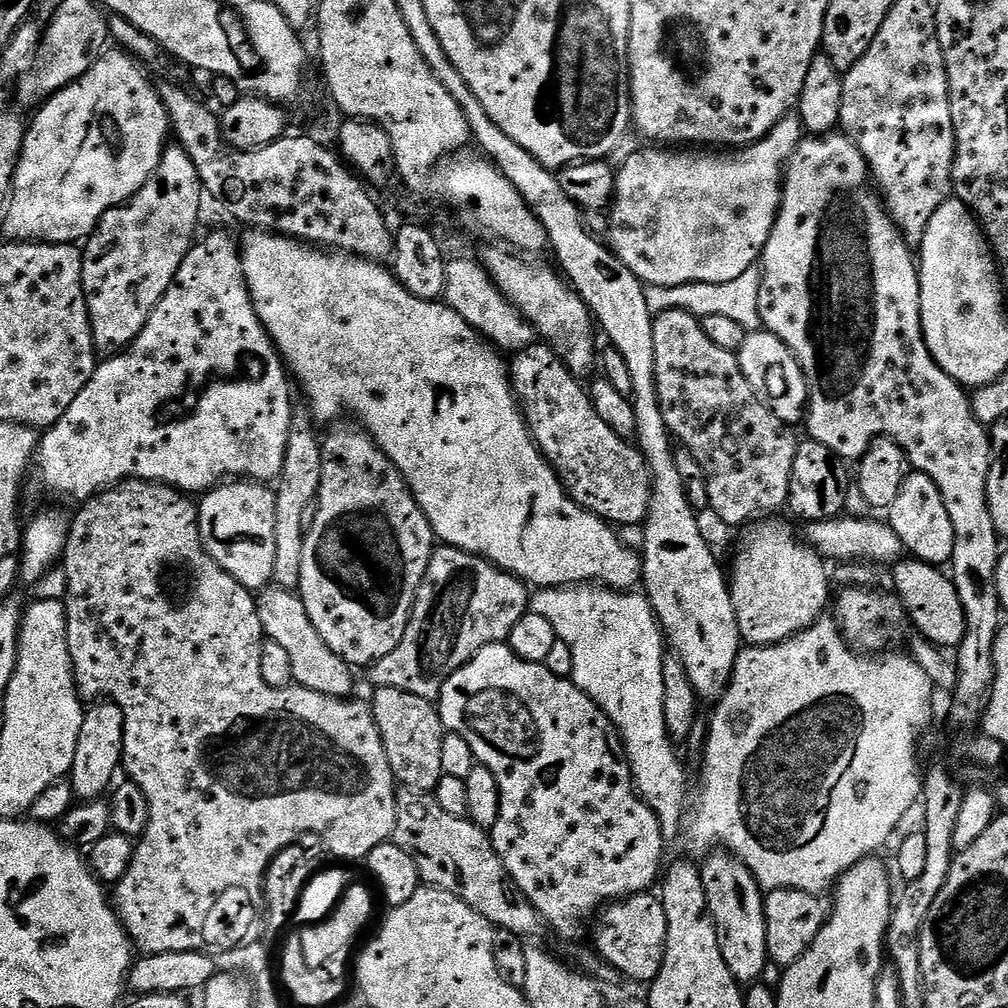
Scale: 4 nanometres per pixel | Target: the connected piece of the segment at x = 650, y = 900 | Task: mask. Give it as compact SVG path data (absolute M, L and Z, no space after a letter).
M637 894L617 900L609 903L599 913L599 920L594 945L599 959L615 971L617 968L622 975L629 976L632 980L645 980L645 982L655 980L664 961L668 933L663 899L656 897L655 900L652 894Z

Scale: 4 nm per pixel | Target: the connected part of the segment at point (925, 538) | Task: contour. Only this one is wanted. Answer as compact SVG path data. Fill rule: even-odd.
M909 471L902 482L902 490L898 490L898 498L894 498L886 510L886 522L894 534L898 534L904 552L921 560L923 564L944 566L951 561L954 554L954 522L950 522L950 514L946 514L946 502L938 486L934 486L926 474Z

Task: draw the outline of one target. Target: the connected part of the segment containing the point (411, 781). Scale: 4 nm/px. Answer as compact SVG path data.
M396 687L376 688L374 698L370 700L372 716L382 734L382 742L390 762L392 773L396 780L407 788L413 788L420 792L435 791L438 782L443 776L442 768L442 738L446 735L446 729L441 722L440 711L431 700L419 698L418 695L408 691L398 690Z

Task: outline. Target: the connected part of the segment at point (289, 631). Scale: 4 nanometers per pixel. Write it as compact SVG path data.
M269 586L256 596L256 609L265 637L278 642L278 646L283 646L290 657L292 679L299 687L337 698L353 695L353 669L341 656L334 654L334 650L326 646L326 642L322 642L322 634L314 630L314 622L310 622L310 614L306 614L306 606L295 591Z

